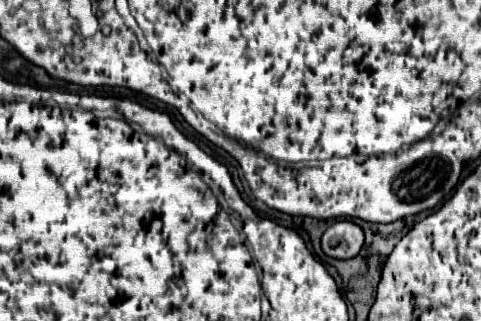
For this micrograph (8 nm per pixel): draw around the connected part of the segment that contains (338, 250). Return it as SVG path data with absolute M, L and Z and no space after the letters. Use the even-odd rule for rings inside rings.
M335 221L321 237L321 249L335 259L355 257L363 247L363 229L353 221Z

